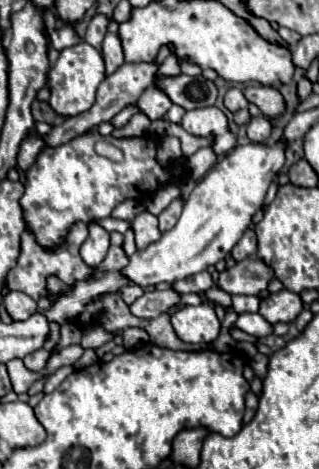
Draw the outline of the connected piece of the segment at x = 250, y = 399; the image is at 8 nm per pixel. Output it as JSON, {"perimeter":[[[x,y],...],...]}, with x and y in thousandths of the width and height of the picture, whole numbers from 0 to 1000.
{"perimeter":[[[781,832],[774,844],[768,844],[768,887],[762,887],[762,896],[781,900],[799,887],[799,874],[806,874],[806,844],[799,844],[793,832]]]}

